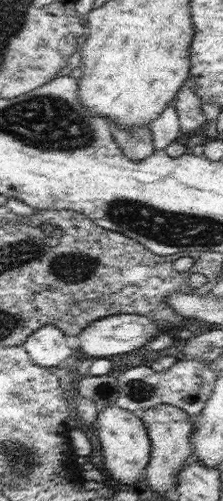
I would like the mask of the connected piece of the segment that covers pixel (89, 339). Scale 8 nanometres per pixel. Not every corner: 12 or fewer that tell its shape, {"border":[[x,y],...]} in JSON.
{"border":[[106,316],[79,332],[88,358],[126,354],[163,328],[146,316]]}

